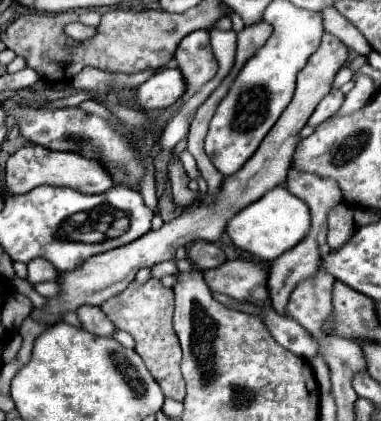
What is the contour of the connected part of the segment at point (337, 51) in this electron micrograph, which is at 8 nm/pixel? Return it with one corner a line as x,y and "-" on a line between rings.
324,32
318,50
310,56
306,66
298,74
298,84
296,84
296,92
294,92
292,102
282,112
282,116
278,118
274,128
266,134
266,138
262,140
262,144
258,146
254,156
236,174
224,178
222,188
218,190
218,196
210,204
204,204
200,200
198,204
194,204
190,208
184,208
182,214
178,214
174,220
166,222
160,230
150,230
150,232
146,232
144,236
140,236
138,240
134,240
130,244
124,244
124,246
114,248
110,252
104,252
100,256
88,258
84,262
84,266
80,266
78,270
60,274
60,280
58,280
58,284
62,288
60,296
48,300
46,312
34,310
32,316
36,320
40,320
40,322
48,322
50,324
54,320
60,320
64,310
76,310
78,306
84,306
84,304
100,306
102,302
106,302
112,296
120,294
134,280
134,276
136,276
136,272
140,268
152,268
158,262
174,258
176,248
178,246
186,246
188,240
190,242
194,242
194,240
218,242
222,232
224,232
226,222
236,212
240,212
240,208
252,204
254,200
264,196
268,190
272,190
274,186
282,184
282,180
286,180
286,172
290,168
290,160
292,160
294,148
300,142
298,132
304,128
304,124
312,116
312,112
316,110
318,102
332,90
334,76
346,64
346,58
348,58
348,46
340,38
332,36
330,32

